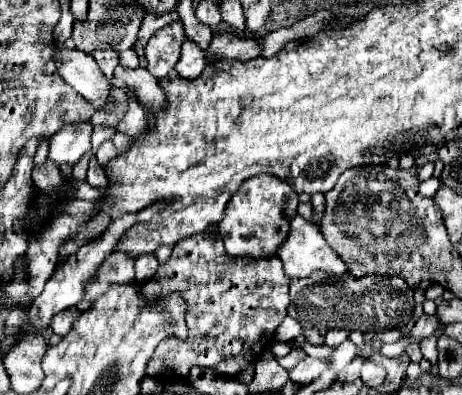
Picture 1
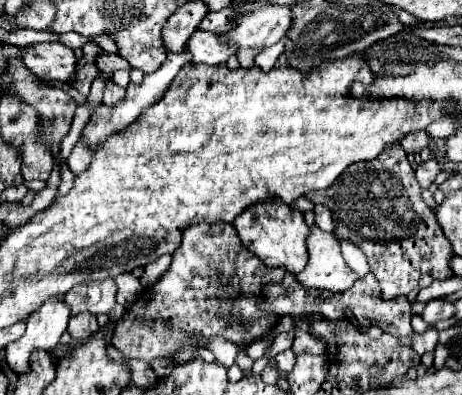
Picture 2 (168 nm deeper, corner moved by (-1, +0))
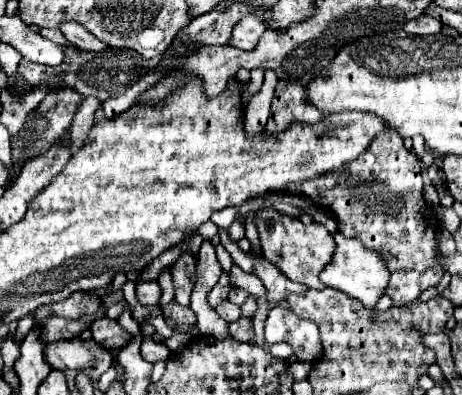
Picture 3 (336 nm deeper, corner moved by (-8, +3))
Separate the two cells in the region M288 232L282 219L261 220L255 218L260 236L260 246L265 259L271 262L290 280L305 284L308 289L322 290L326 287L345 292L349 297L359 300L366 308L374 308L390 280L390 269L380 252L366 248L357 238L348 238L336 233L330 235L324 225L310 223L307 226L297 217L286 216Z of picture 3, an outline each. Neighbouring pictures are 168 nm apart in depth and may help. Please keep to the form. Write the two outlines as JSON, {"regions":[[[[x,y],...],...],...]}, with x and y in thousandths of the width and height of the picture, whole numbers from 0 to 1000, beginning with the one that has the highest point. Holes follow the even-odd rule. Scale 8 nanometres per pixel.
{"regions":[[[[619,547],[623,559],[623,587],[610,567],[610,554],[595,552],[584,557],[565,557],[552,552],[552,570],[563,597],[563,623],[574,656],[587,663],[610,694],[617,694],[628,709],[660,719],[667,732],[697,734],[706,729],[701,714],[693,709],[693,694],[699,689],[727,633],[727,613],[721,595],[706,582],[701,570],[671,565],[665,572],[643,549]]],[[[740,592],[721,595],[727,613],[727,633],[714,666],[701,676],[693,694],[693,709],[712,729],[738,734],[755,752],[777,759],[792,780],[810,780],[823,754],[833,747],[833,734],[844,709],[844,681],[835,656],[823,638],[792,628],[784,610],[773,603],[753,603]]]]}

